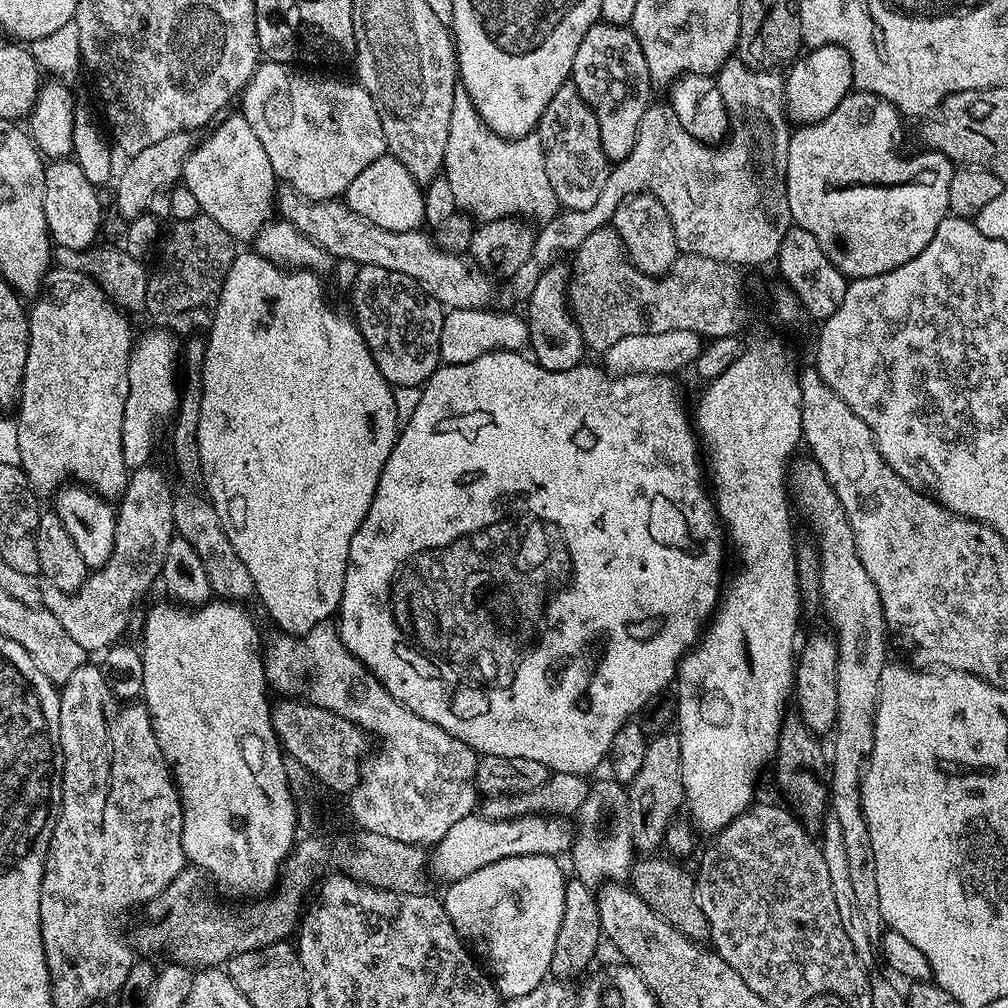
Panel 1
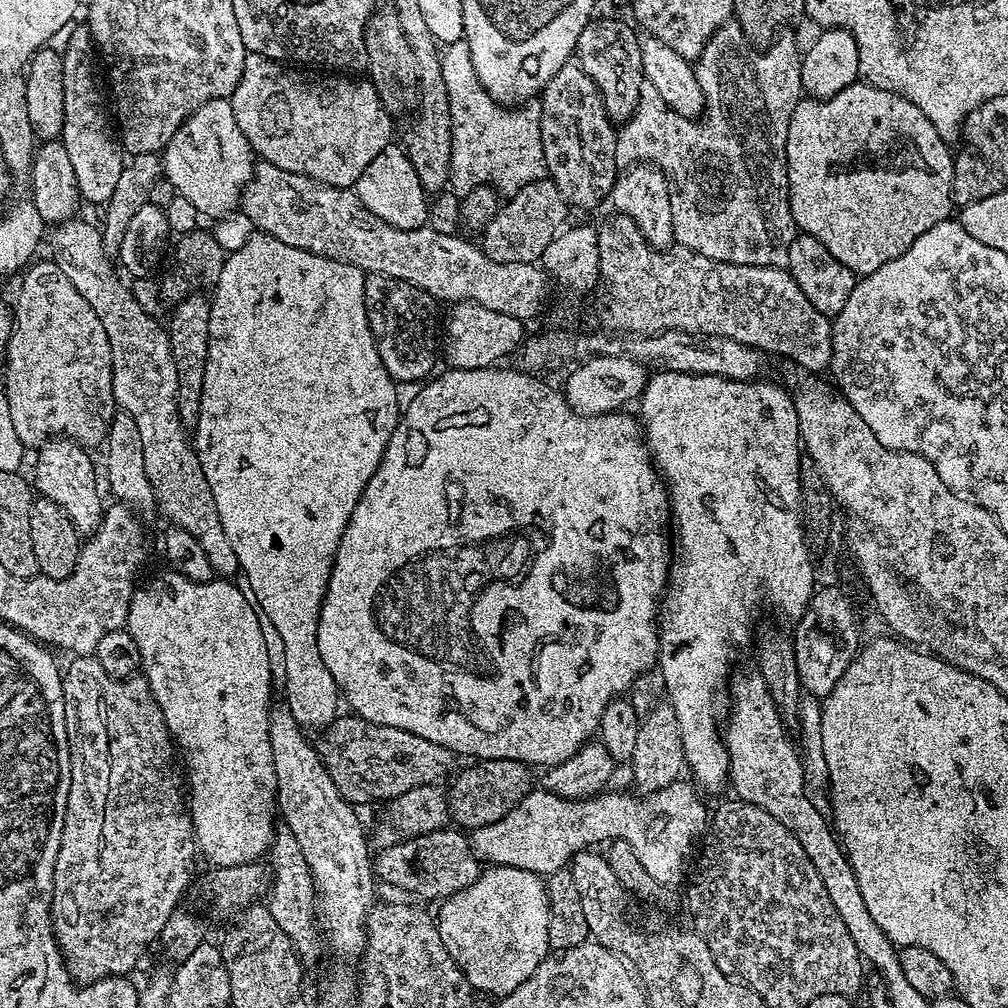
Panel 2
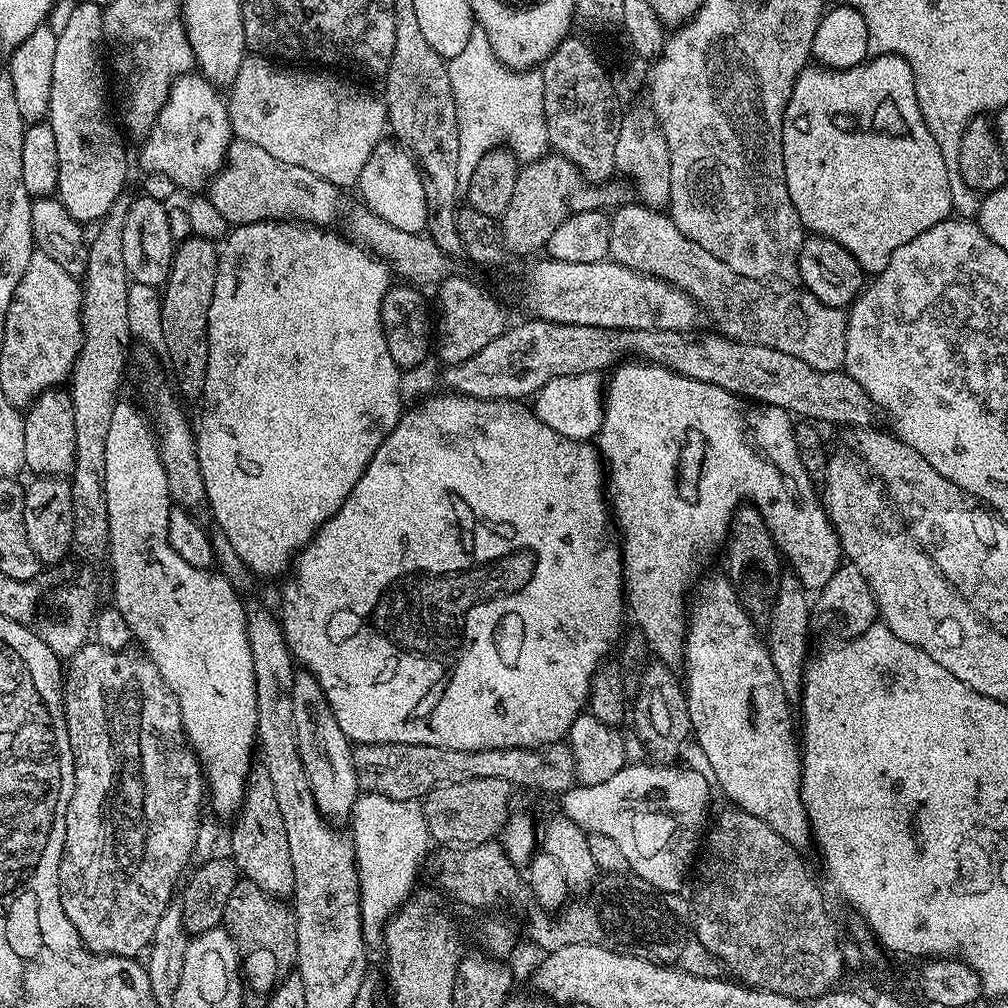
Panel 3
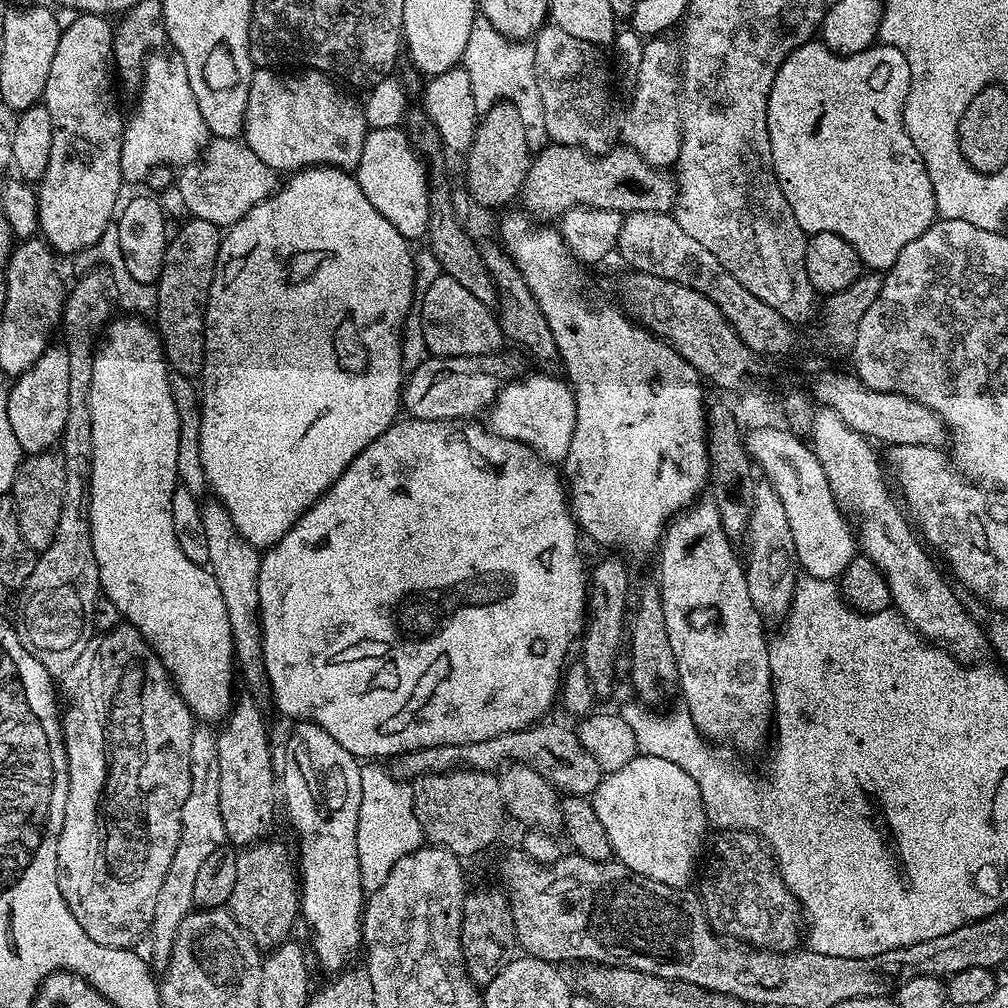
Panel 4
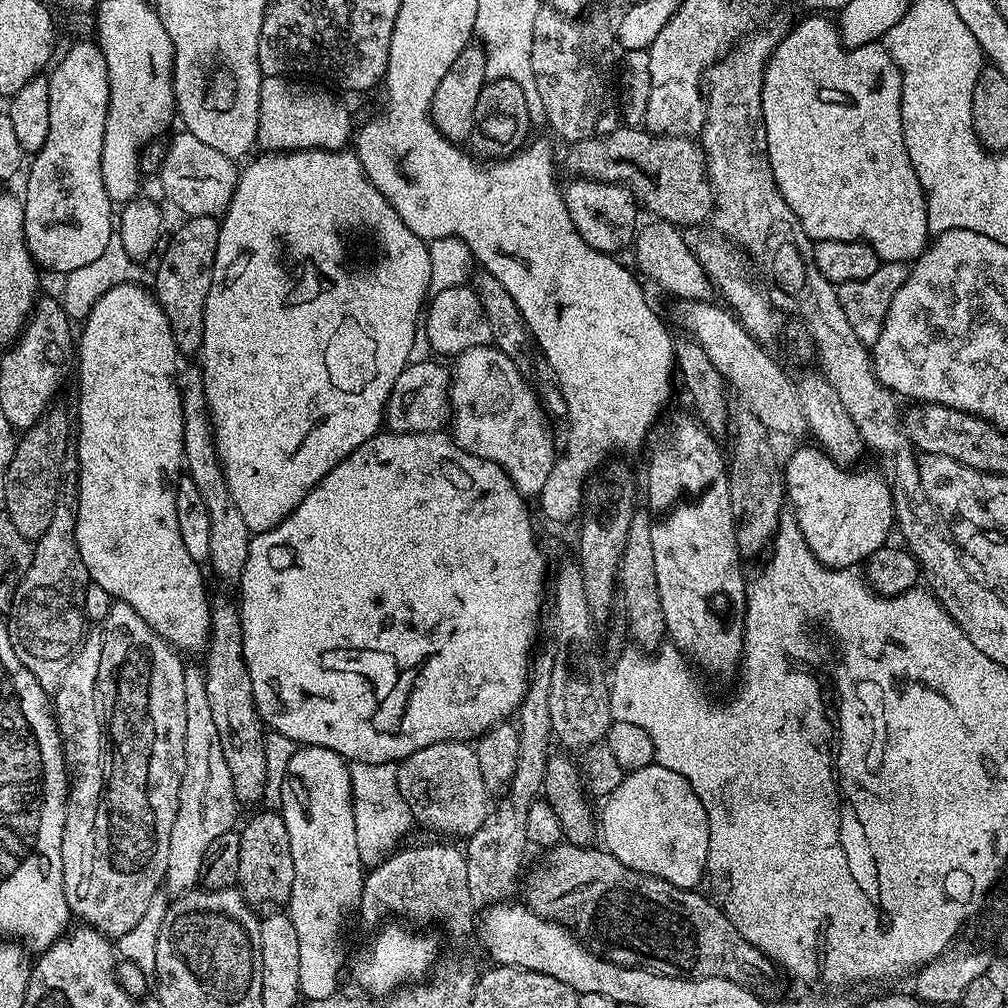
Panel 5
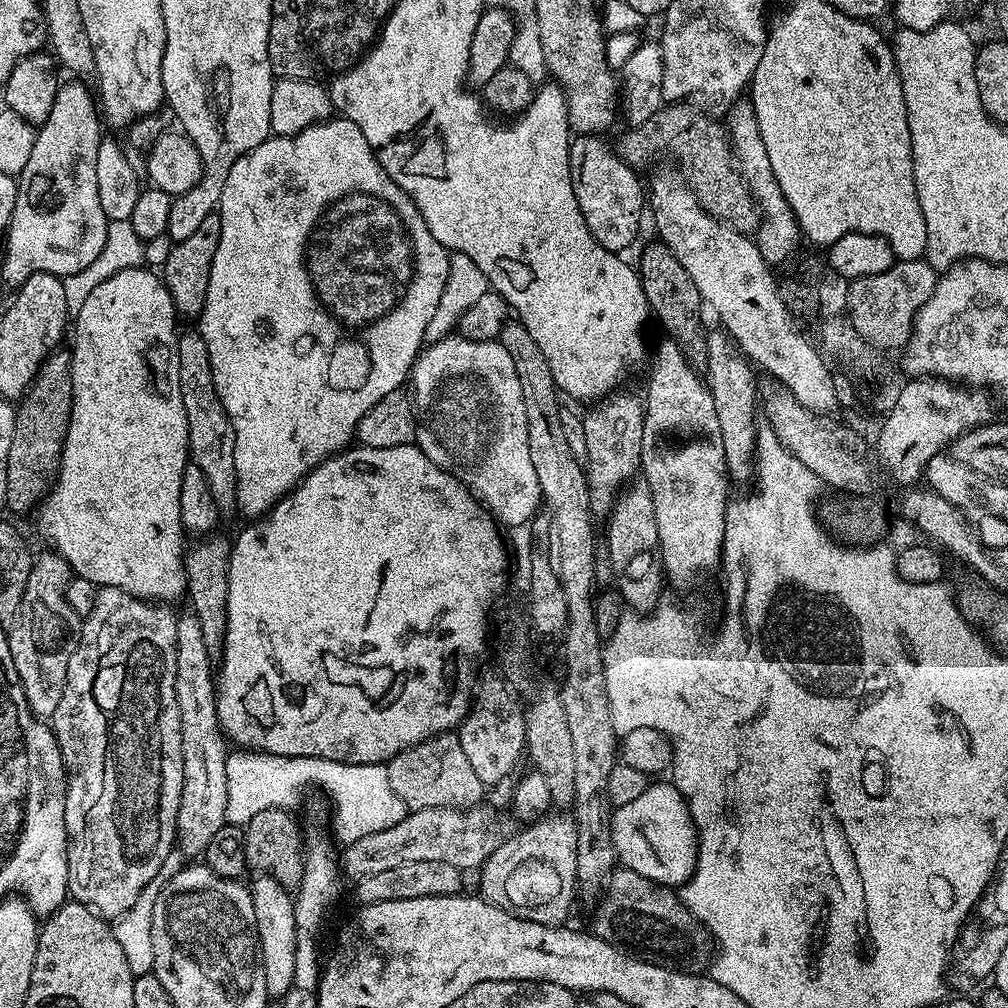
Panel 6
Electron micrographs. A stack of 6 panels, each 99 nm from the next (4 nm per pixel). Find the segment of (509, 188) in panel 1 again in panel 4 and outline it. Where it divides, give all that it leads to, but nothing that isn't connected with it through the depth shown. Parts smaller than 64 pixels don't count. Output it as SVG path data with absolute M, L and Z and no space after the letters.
M477 15L474 26L470 26L470 39L464 47L462 67L469 72L474 102L480 114L487 112L494 104L513 104L522 116L522 126L526 126L529 149L539 150L549 143L546 118L542 114L542 94L538 94L538 82L534 74L534 50L531 43L503 36L494 30L484 15Z

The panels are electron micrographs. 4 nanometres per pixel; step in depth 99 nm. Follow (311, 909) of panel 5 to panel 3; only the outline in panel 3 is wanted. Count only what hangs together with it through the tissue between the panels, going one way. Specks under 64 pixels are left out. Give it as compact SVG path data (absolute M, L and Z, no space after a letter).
M303 670L297 671L294 678L294 738L304 773L308 779L308 786L320 813L332 822L337 822L336 820L342 819L343 816L344 819L351 817L358 797L356 768L352 761L354 748L346 738L346 734L342 734L342 726L338 726L338 722L334 718L334 710L330 710L324 697L324 691L320 688L316 677L311 672Z

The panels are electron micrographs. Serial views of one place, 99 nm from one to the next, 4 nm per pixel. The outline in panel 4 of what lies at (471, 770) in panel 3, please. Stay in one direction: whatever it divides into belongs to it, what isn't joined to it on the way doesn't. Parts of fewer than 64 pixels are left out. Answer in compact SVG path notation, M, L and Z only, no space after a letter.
M537 722L530 728L498 734L498 738L486 738L486 742L439 744L422 750L404 752L398 758L399 779L411 782L418 776L427 776L429 772L442 774L443 772L454 772L463 767L475 772L495 773L505 764L525 764L538 774L542 774L542 778L550 781L552 787L564 796L591 797L602 779L598 762L594 762L590 750L586 750L586 746L582 746L582 742L571 727L568 729L564 724L548 723Z

